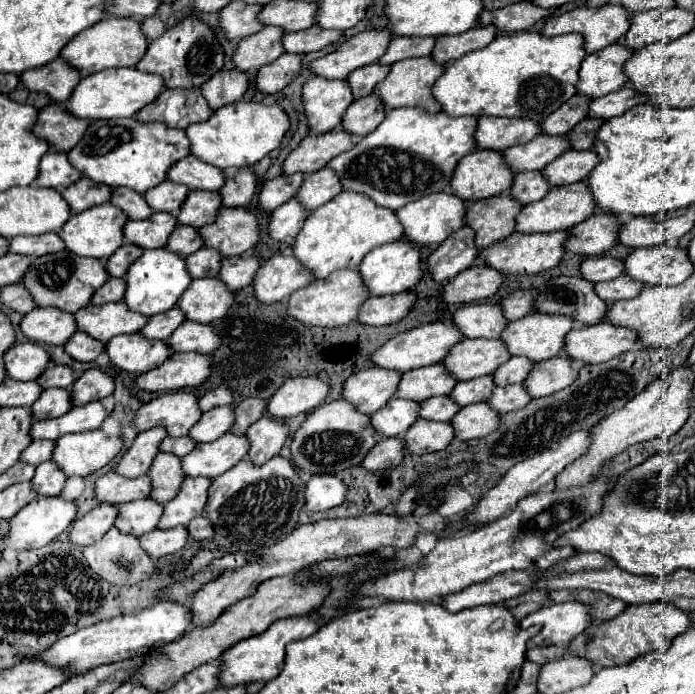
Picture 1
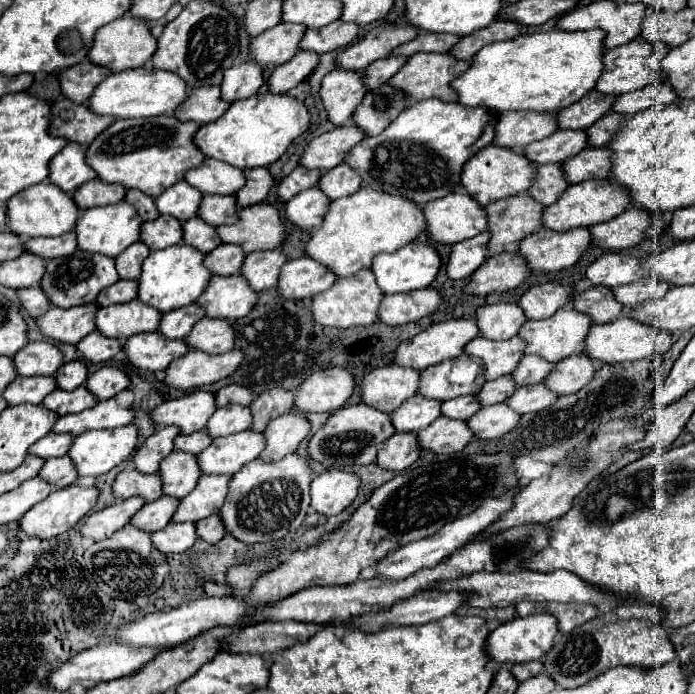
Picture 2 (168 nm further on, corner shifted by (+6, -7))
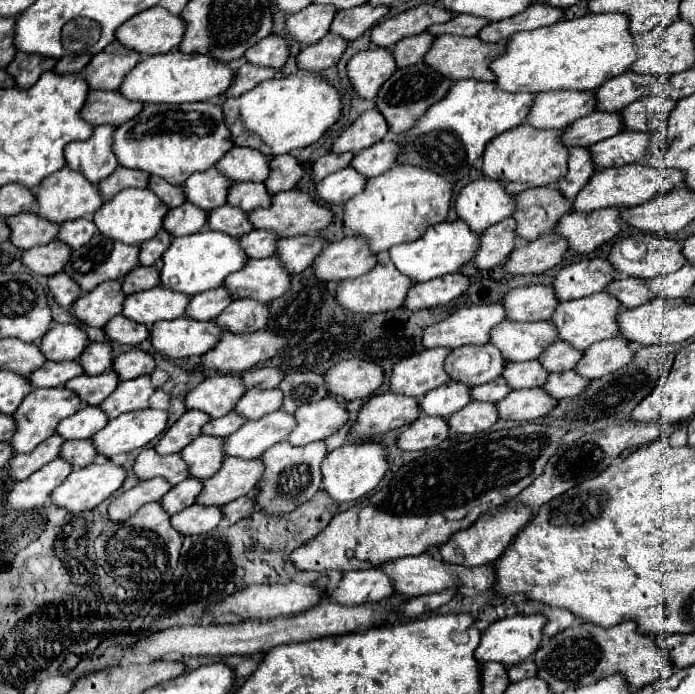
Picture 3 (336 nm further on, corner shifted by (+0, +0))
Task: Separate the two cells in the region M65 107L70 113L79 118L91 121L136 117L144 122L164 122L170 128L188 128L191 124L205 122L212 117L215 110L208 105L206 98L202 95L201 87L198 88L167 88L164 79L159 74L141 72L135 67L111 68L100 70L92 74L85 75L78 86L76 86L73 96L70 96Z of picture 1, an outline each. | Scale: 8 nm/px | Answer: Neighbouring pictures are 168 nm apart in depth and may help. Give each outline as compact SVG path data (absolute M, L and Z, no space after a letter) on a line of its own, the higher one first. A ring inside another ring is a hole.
M135 67L111 68L85 75L65 107L79 118L91 121L135 117L144 106L158 99L165 86L159 74L141 72Z
M201 87L167 88L135 117L147 123L164 122L170 128L185 129L191 124L205 122L214 112L202 95Z

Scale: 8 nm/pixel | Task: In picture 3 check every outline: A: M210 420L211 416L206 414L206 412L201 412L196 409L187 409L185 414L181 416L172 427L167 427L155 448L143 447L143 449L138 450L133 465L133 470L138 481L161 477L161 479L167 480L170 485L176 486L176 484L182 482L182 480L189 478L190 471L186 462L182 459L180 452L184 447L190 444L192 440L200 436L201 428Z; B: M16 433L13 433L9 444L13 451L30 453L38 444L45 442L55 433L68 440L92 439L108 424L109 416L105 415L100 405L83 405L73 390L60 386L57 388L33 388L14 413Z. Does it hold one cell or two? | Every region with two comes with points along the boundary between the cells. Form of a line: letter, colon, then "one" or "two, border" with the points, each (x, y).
A: two, border (155, 448), (161, 454), (179, 453)
B: two, border (83, 405), (80, 409), (65, 417), (55, 428), (56, 432)

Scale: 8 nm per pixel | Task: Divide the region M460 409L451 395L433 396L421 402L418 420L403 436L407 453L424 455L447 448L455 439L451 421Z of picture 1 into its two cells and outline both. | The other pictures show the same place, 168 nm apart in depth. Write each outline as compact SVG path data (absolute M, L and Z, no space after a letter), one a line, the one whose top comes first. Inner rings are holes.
M451 395L433 396L421 402L419 417L439 422L451 422L461 406L452 400Z
M418 417L403 436L407 453L424 455L444 450L455 439L451 422Z

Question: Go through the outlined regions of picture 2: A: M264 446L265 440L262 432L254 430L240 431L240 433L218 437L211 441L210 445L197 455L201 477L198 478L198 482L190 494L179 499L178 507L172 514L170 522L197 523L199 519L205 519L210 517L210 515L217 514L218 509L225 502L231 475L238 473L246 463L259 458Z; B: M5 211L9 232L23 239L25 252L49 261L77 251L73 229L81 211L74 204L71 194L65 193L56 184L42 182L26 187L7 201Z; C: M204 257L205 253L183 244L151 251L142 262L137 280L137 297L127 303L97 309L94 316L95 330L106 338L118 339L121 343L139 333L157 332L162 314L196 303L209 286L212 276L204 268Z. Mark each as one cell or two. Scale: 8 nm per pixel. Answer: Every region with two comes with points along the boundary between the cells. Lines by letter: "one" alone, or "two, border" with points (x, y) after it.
A: two, border (201, 475), (227, 474), (230, 476)
B: two, border (73, 230), (63, 232), (57, 236), (36, 236), (23, 239)
C: two, border (135, 299), (153, 306), (161, 314)

